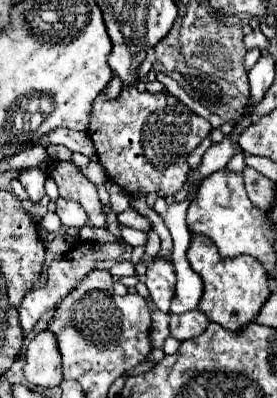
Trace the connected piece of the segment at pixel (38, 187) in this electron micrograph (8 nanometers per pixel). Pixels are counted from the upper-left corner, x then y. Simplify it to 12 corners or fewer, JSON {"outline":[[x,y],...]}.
{"outline":[[39,168],[23,170],[19,182],[31,202],[45,196],[45,174]]}

